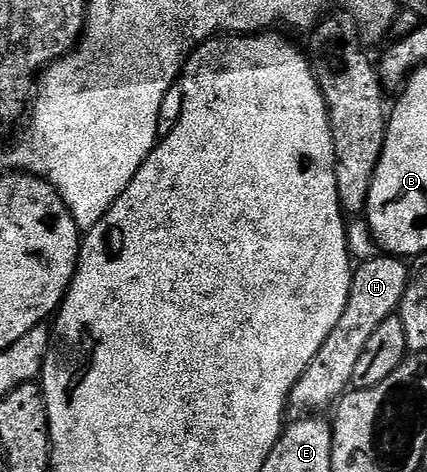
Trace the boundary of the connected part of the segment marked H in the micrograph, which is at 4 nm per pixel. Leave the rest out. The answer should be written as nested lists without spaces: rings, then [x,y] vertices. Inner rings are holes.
[[[377,256],[369,262],[361,262],[352,271],[350,296],[346,300],[346,312],[342,312],[334,332],[326,336],[326,344],[318,348],[318,356],[310,360],[310,368],[302,372],[298,384],[294,384],[292,395],[288,398],[291,413],[296,416],[316,416],[349,393],[354,368],[370,336],[382,324],[382,320],[393,317],[400,309],[400,301],[406,292],[409,267],[395,256]]]

